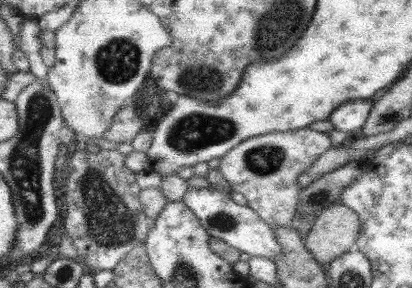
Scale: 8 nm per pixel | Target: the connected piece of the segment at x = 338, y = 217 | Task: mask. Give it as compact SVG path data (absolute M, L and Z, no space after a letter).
M334 203L324 207L302 239L307 251L321 265L348 252L359 234L358 216L345 205Z

